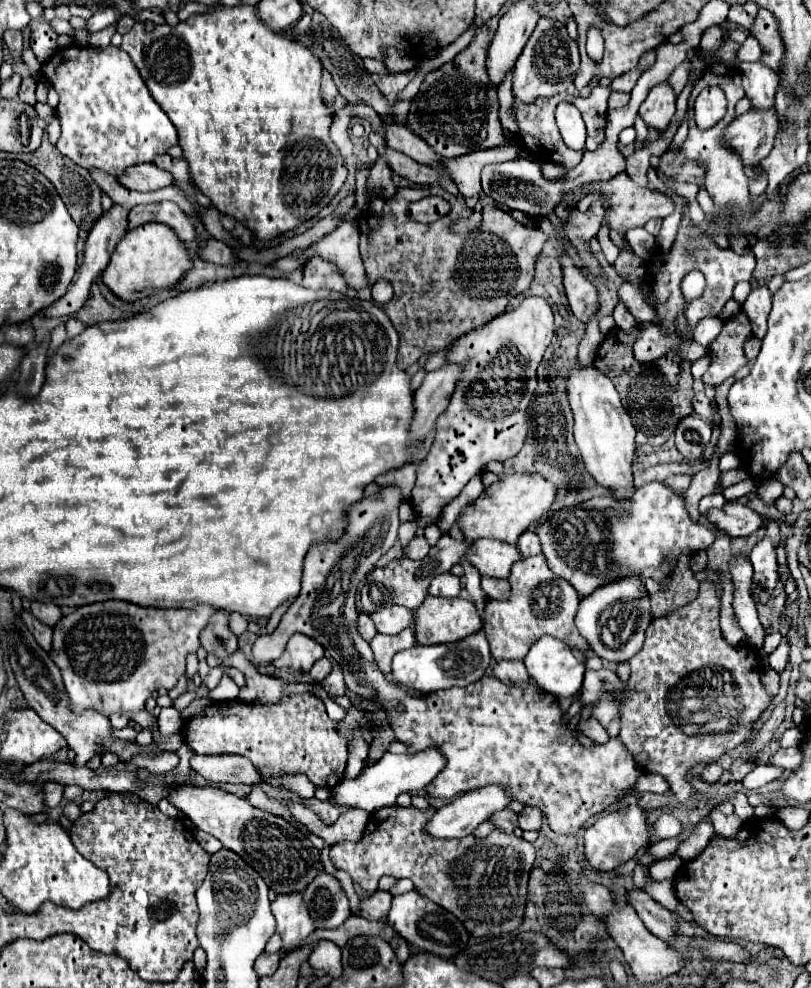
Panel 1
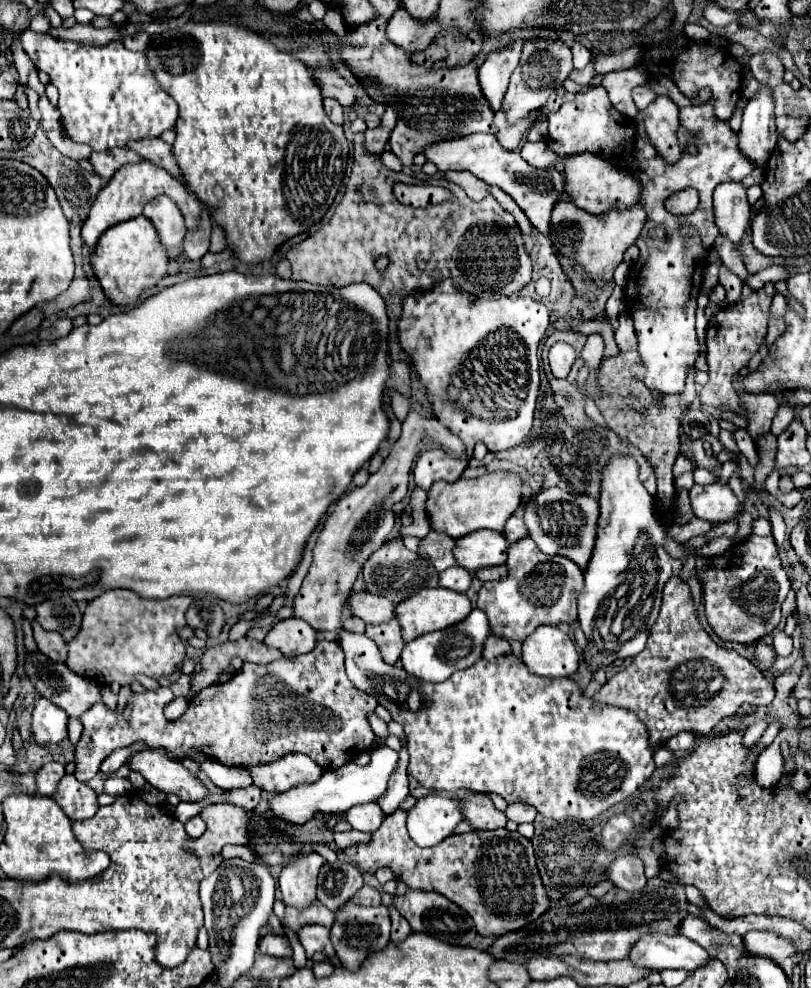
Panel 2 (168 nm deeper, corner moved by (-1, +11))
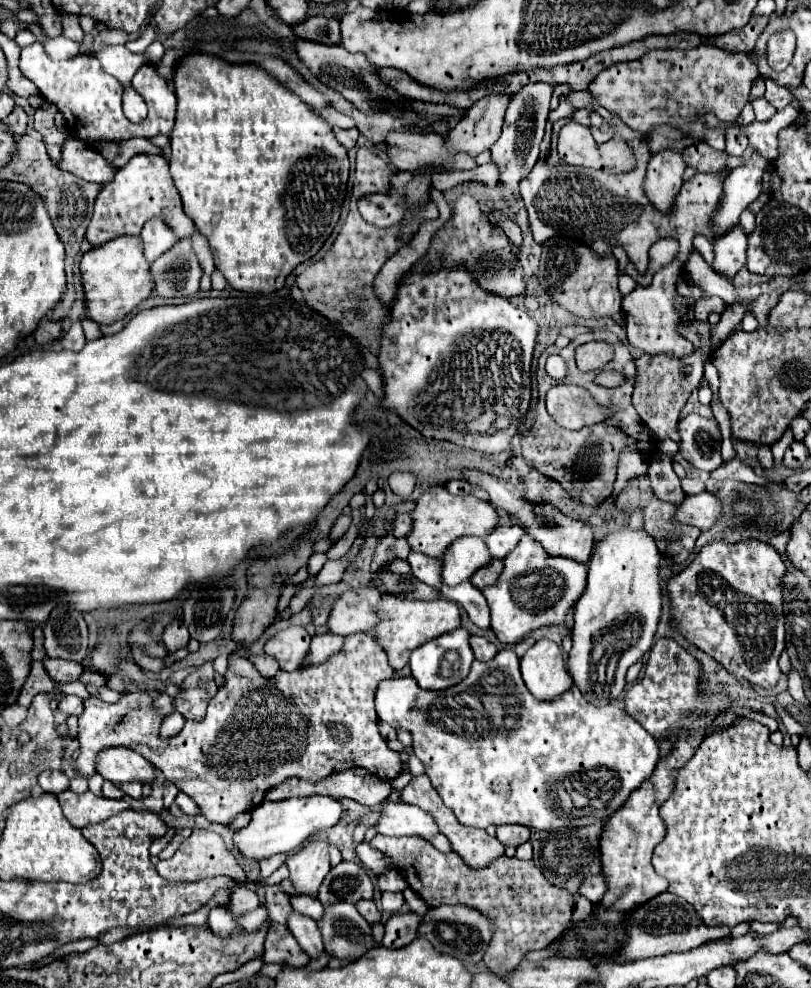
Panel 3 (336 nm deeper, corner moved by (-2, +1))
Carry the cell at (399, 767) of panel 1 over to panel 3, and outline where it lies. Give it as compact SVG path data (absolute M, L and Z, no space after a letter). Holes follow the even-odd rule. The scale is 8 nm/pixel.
M309 795L309 797L291 797L285 801L261 801L251 811L251 823L237 831L235 847L249 859L261 861L277 853L295 851L299 845L309 841L315 833L335 827L341 819L343 805L339 799L327 795Z

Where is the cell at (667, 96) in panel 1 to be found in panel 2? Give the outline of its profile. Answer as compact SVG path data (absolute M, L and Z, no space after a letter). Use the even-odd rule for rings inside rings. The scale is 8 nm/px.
M660 95L652 105L648 105L640 113L644 115L646 135L652 143L652 147L656 149L656 155L662 157L664 161L670 161L668 165L678 161L682 157L684 149L676 137L676 131L680 127L676 103L668 97Z

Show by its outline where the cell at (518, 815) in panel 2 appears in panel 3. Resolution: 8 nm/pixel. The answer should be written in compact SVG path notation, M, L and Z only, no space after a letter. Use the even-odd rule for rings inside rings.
M499 825L497 827L497 839L501 839L503 845L521 845L529 839L529 827L525 825Z

